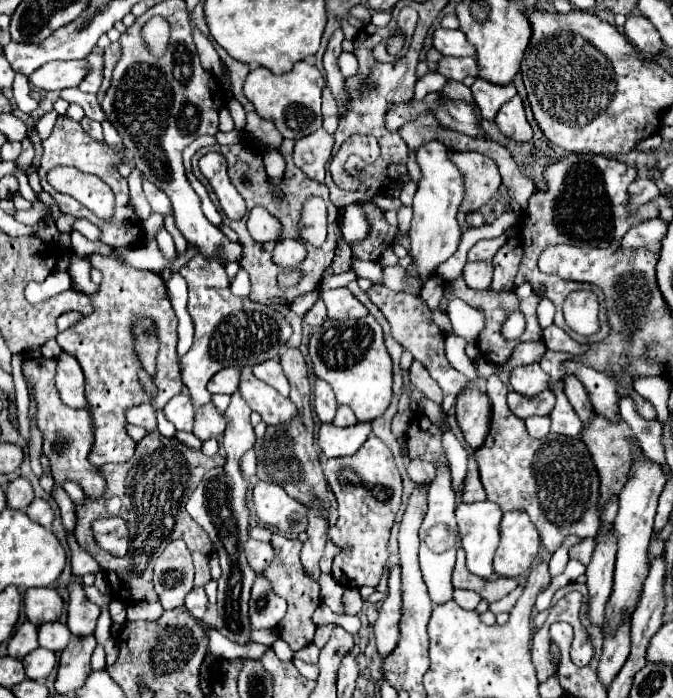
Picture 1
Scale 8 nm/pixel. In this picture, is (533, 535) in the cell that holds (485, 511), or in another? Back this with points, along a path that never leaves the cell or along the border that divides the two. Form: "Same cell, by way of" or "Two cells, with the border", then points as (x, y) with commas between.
Two cells, with the border (495, 576), (493, 568), (493, 558), (495, 552), (497, 551), (497, 548), (499, 547), (501, 537), (501, 520), (504, 513)

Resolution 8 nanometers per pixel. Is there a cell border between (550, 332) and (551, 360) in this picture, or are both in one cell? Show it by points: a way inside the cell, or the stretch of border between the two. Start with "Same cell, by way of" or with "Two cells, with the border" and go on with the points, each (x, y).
Two cells, with the border (548, 350), (572, 354), (577, 358)

